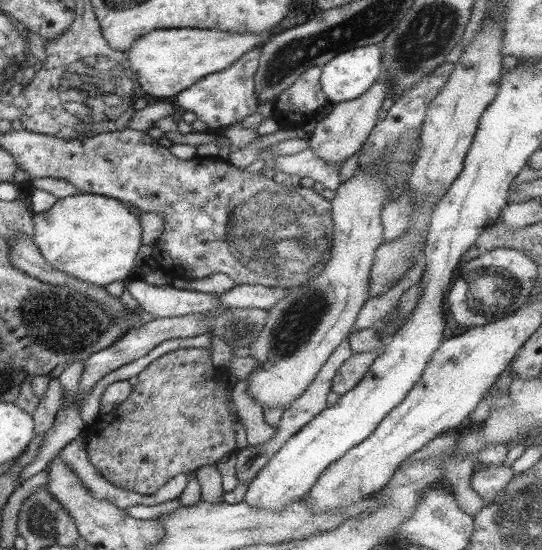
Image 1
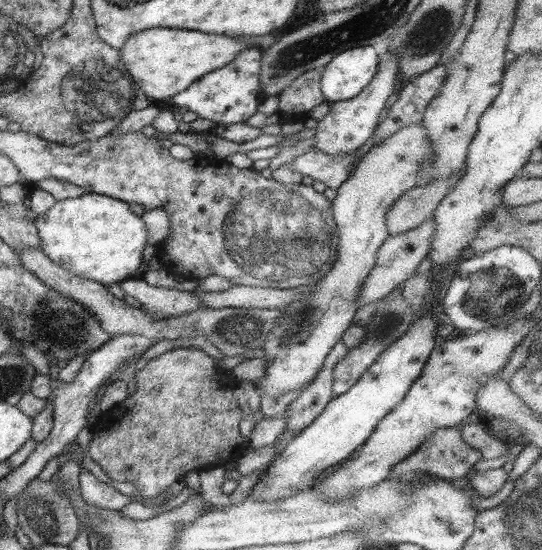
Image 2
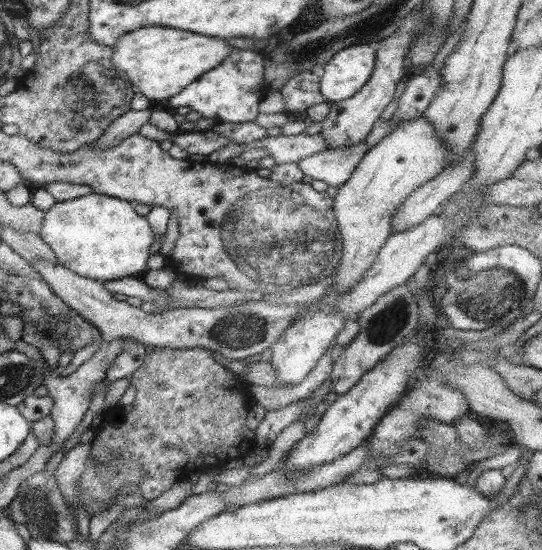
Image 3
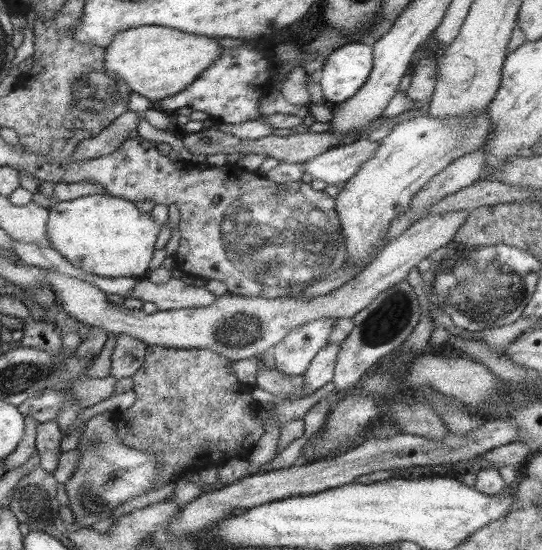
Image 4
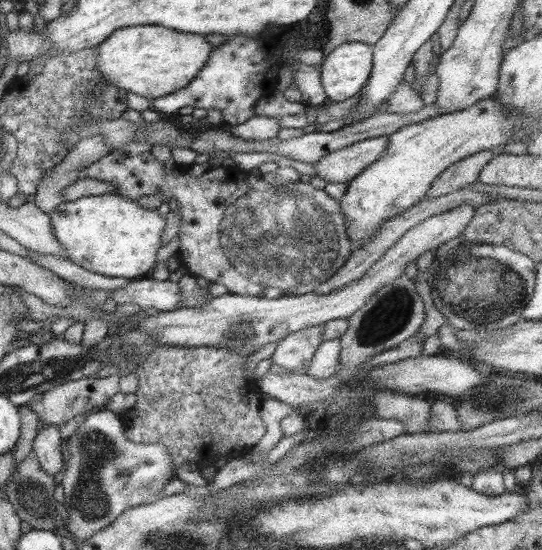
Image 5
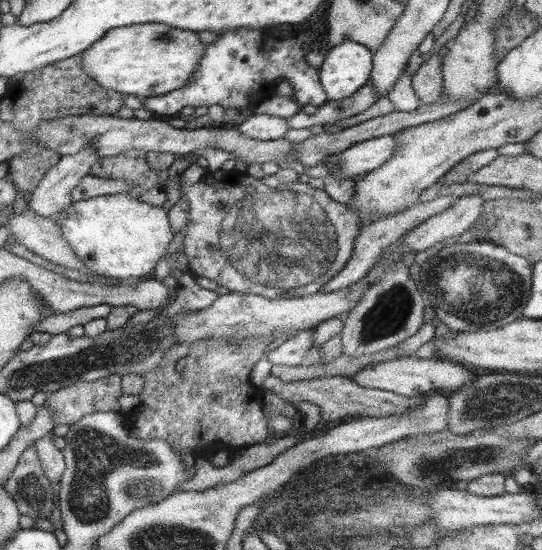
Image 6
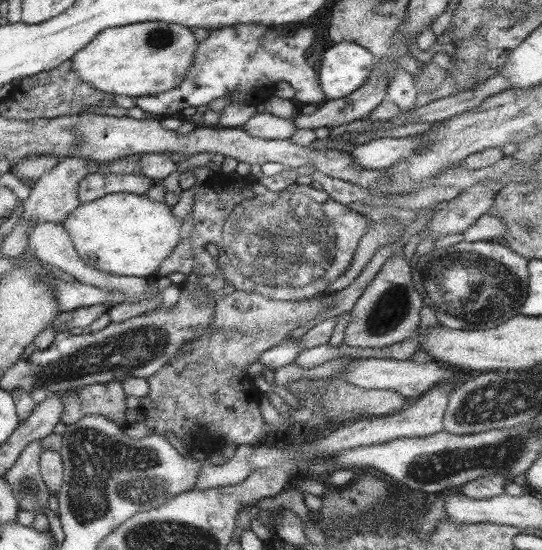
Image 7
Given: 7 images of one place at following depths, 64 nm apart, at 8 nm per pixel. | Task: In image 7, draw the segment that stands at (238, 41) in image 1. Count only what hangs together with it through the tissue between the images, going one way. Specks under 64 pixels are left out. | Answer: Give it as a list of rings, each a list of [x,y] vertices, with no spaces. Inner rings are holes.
[[[160,21],[137,23],[100,32],[70,61],[80,79],[118,96],[154,96],[176,88],[194,62],[198,41],[190,29]]]

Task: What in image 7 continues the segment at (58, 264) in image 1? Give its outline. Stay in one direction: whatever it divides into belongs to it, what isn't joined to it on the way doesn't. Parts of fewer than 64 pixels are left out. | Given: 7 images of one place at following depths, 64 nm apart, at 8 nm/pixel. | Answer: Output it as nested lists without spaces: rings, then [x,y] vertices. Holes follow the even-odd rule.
[[[128,192],[107,194],[99,199],[82,203],[72,209],[64,219],[63,226],[70,234],[79,257],[88,266],[114,274],[116,276],[144,277],[158,272],[160,265],[175,246],[181,241],[180,227],[182,222],[172,214],[172,207],[165,201],[150,200],[146,195],[135,195]]]

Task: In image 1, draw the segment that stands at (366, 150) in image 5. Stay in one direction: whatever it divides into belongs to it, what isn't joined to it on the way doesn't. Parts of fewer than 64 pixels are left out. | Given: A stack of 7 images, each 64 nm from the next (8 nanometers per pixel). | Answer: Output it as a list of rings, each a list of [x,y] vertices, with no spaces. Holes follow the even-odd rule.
[[[248,145],[236,151],[232,151],[228,163],[240,169],[248,167],[256,160],[264,160],[267,164],[274,166],[274,170],[278,172],[286,172],[286,174],[297,175],[300,178],[304,176],[312,177],[315,182],[323,184],[328,190],[336,190],[340,185],[340,170],[342,165],[328,165],[316,156],[316,154],[308,147],[303,152],[298,152],[293,156],[270,156],[263,154],[267,148],[271,146]]]

